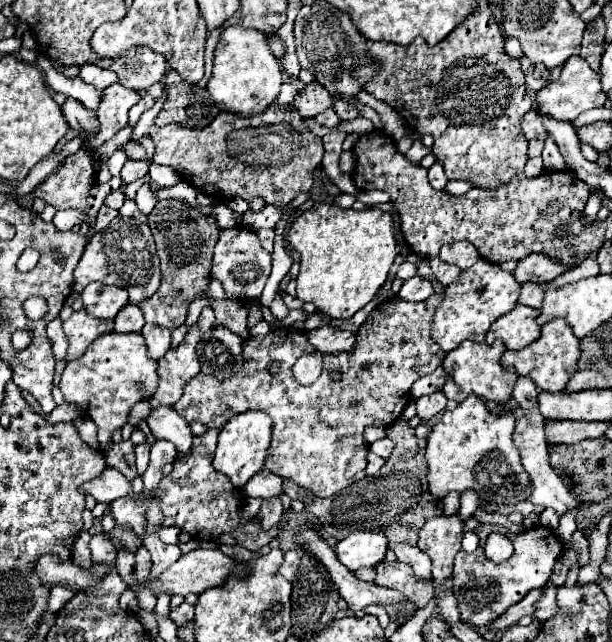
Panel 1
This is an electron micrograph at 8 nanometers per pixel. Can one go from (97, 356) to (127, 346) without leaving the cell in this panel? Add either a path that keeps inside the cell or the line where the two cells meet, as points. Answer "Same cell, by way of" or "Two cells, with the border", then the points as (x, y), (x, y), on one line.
Same cell, by way of (124, 347)

